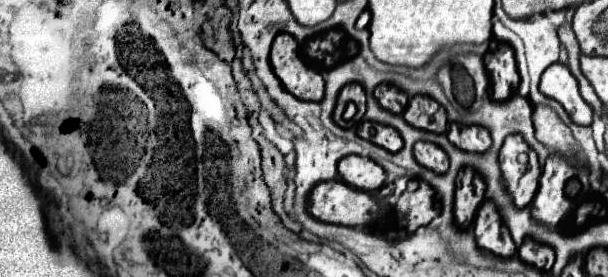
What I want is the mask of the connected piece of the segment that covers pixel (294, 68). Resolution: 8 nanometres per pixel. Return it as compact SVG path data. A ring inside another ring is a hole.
M280 33L274 39L270 51L270 65L284 89L290 89L294 97L302 101L320 101L324 97L322 75L302 61L298 53L298 43L292 35Z

